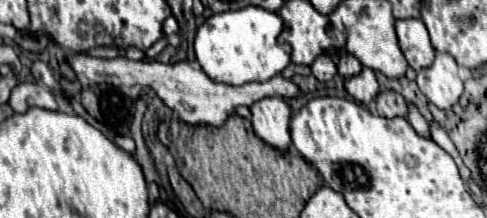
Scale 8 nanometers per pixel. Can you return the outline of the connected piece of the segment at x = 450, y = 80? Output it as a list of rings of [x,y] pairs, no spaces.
[[[436,53],[436,59],[430,67],[420,69],[416,83],[420,91],[440,109],[452,109],[462,95],[462,79],[458,75],[458,65],[452,55]]]

